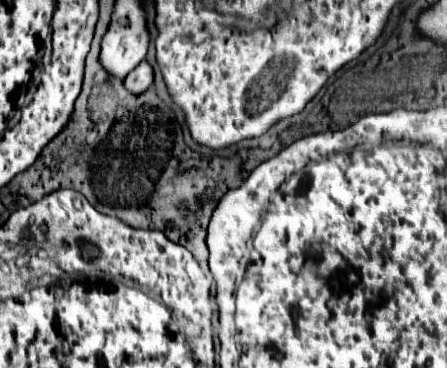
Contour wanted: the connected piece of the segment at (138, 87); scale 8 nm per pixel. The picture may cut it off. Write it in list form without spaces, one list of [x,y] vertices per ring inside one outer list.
[[[142,61],[134,71],[128,73],[124,83],[126,83],[126,89],[132,91],[132,93],[146,91],[154,83],[154,69],[152,69],[152,65],[148,61]]]

